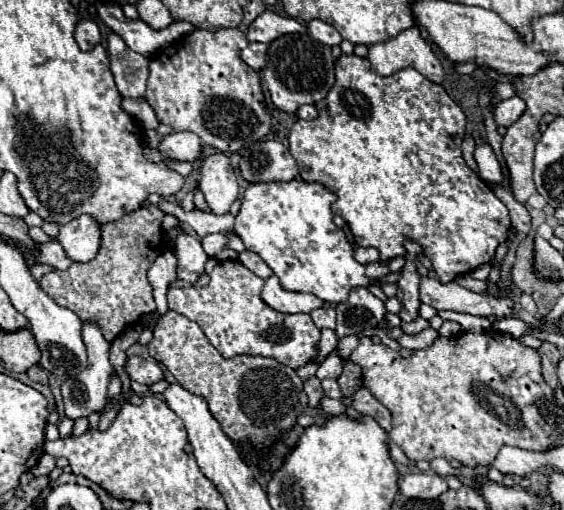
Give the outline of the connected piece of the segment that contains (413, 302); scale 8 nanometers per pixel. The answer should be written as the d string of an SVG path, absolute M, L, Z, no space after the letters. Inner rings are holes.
M407 242L405 248L407 248L407 256L405 256L407 264L403 266L401 278L397 282L399 284L399 300L403 304L399 316L401 316L401 320L415 320L419 316L419 304L421 304L421 300L419 300L421 276L417 274L417 268L415 268L415 264L417 264L415 256L421 254L421 246L415 242Z

